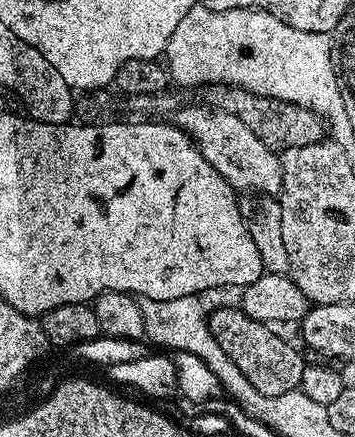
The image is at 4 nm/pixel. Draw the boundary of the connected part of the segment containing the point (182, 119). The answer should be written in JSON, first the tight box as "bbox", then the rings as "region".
{"bbox":[173,104,282,195],"region":[[[185,104],[173,114],[173,122],[189,133],[202,156],[231,186],[237,190],[264,195],[278,195],[282,191],[280,155],[261,142],[253,130],[235,114],[211,105]]]}

